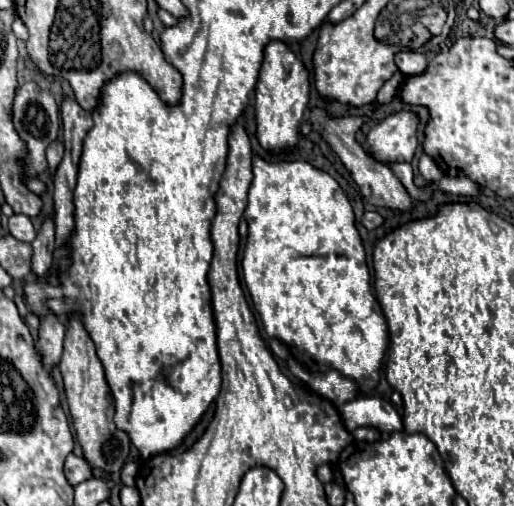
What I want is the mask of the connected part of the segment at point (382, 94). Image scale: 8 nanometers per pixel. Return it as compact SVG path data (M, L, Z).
M397 72L397 74L389 80L389 84L385 84L385 86L379 90L379 94L377 94L377 102L379 102L379 104L387 104L387 102L391 102L393 96L397 94L397 88L399 88L401 80L403 80L403 74Z

